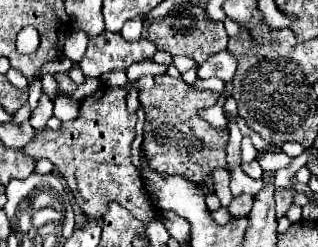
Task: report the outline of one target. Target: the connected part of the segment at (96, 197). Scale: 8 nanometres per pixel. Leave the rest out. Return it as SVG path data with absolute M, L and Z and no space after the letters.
M102 86L96 94L84 98L76 120L62 122L58 132L50 128L40 130L36 138L22 148L22 152L34 160L48 158L56 166L56 170L66 178L68 188L86 218L102 218L110 202L120 202L146 228L152 220L160 220L160 214L144 188L138 168L132 164L130 144L136 138L134 126L136 116L126 110L126 90Z

